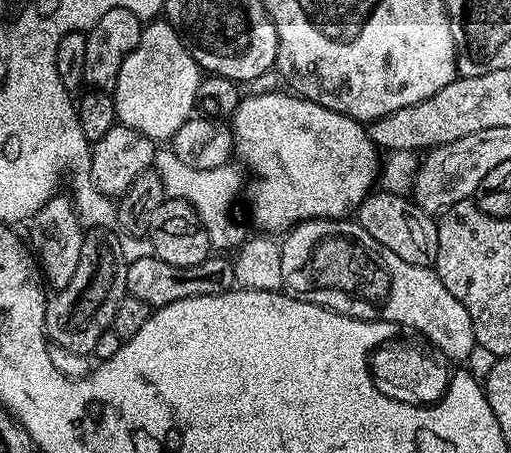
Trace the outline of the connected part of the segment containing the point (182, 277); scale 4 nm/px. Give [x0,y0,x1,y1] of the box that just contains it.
[126,255,235,309]

